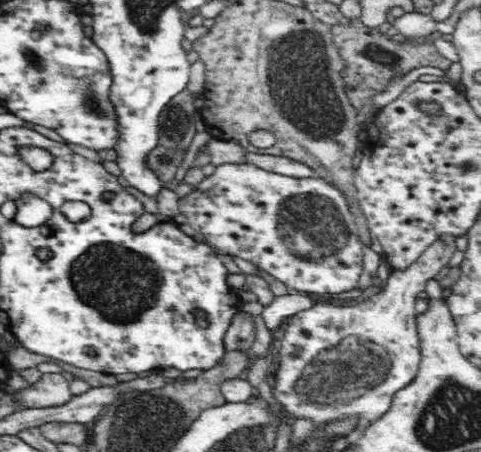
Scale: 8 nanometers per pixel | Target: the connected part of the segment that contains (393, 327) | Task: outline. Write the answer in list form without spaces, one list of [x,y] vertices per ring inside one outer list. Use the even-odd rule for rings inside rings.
[[[443,235],[439,240],[435,240],[429,248],[425,249],[422,256],[409,266],[403,272],[391,272],[387,279],[384,280],[385,287],[380,293],[372,295],[367,300],[361,303],[355,303],[355,305],[341,306],[327,303],[316,303],[309,310],[302,310],[297,314],[294,314],[288,320],[287,330],[279,332],[278,346],[276,348],[276,362],[275,367],[272,369],[272,393],[275,400],[281,405],[282,410],[287,416],[287,419],[306,418],[311,420],[318,427],[331,422],[331,420],[343,420],[343,418],[356,418],[358,422],[375,422],[379,420],[385,413],[387,413],[392,406],[393,395],[398,390],[405,388],[415,378],[416,373],[419,370],[419,364],[421,360],[420,353],[420,340],[417,332],[417,323],[415,315],[415,300],[419,298],[419,294],[425,290],[425,284],[427,281],[434,279],[443,267],[447,267],[451,260],[451,256],[457,251],[455,245],[455,238],[457,236]]]

